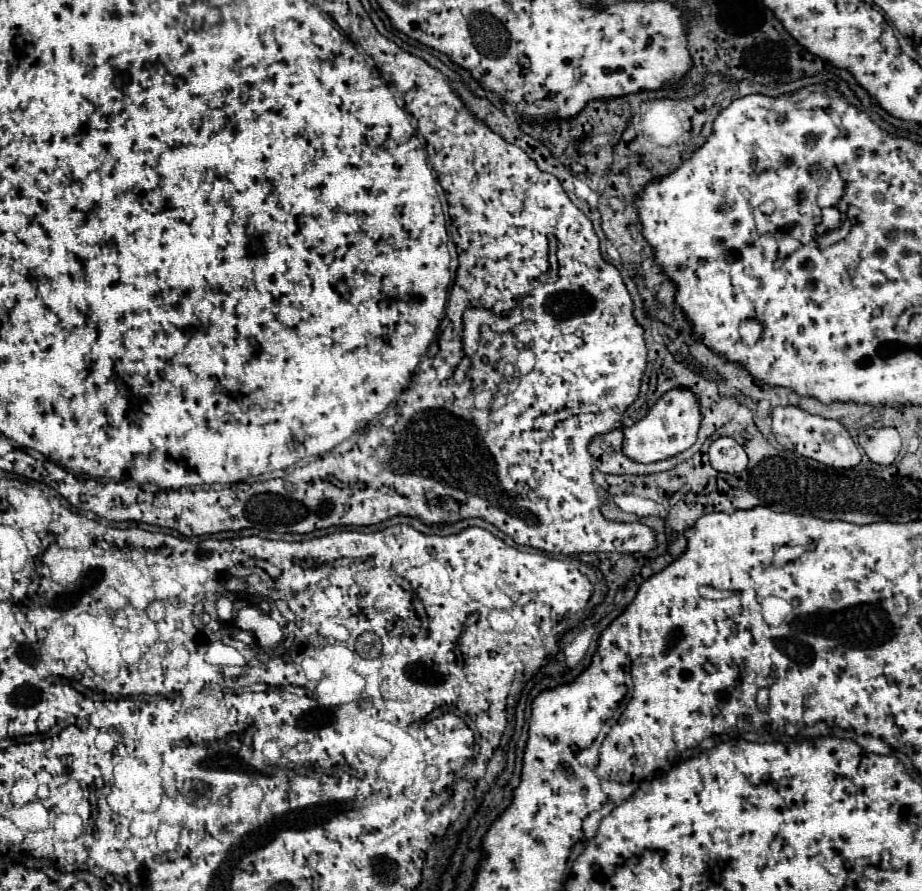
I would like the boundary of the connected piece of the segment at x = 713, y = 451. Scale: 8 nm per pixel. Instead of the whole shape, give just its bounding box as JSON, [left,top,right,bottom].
[708,437,748,473]

